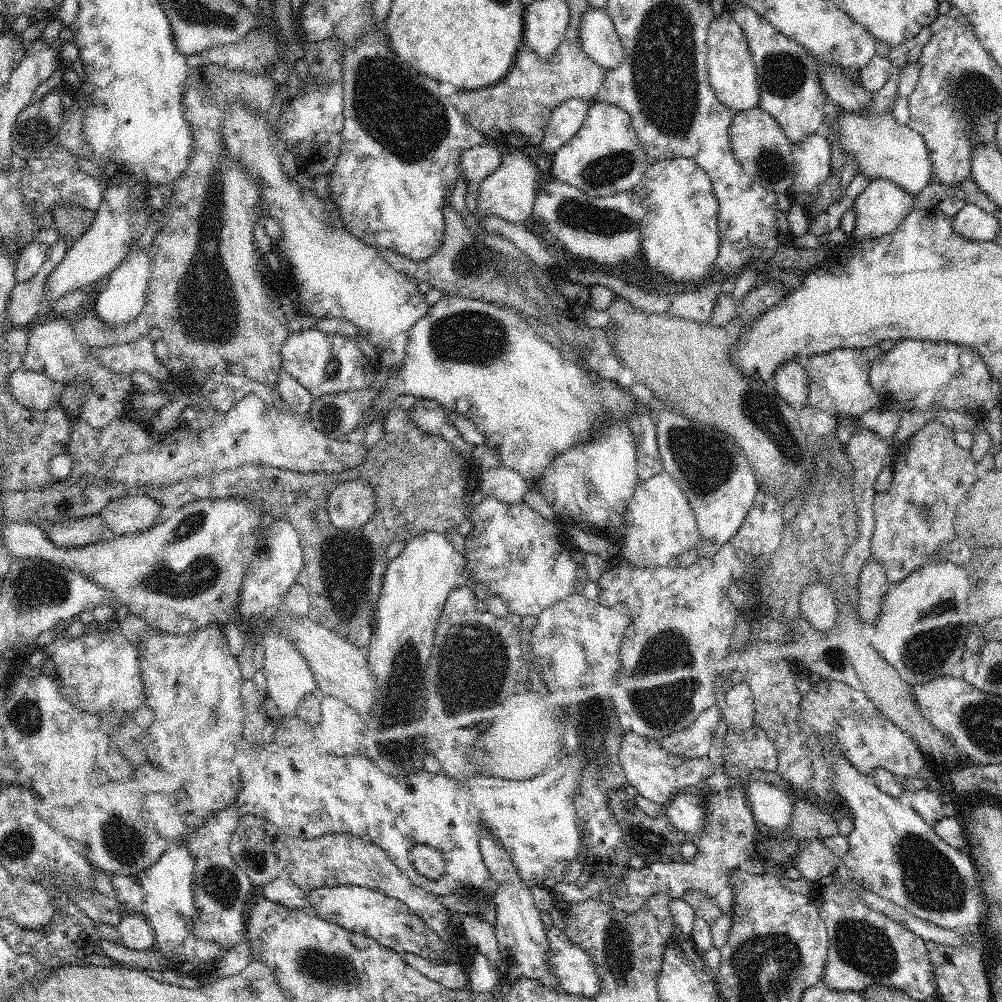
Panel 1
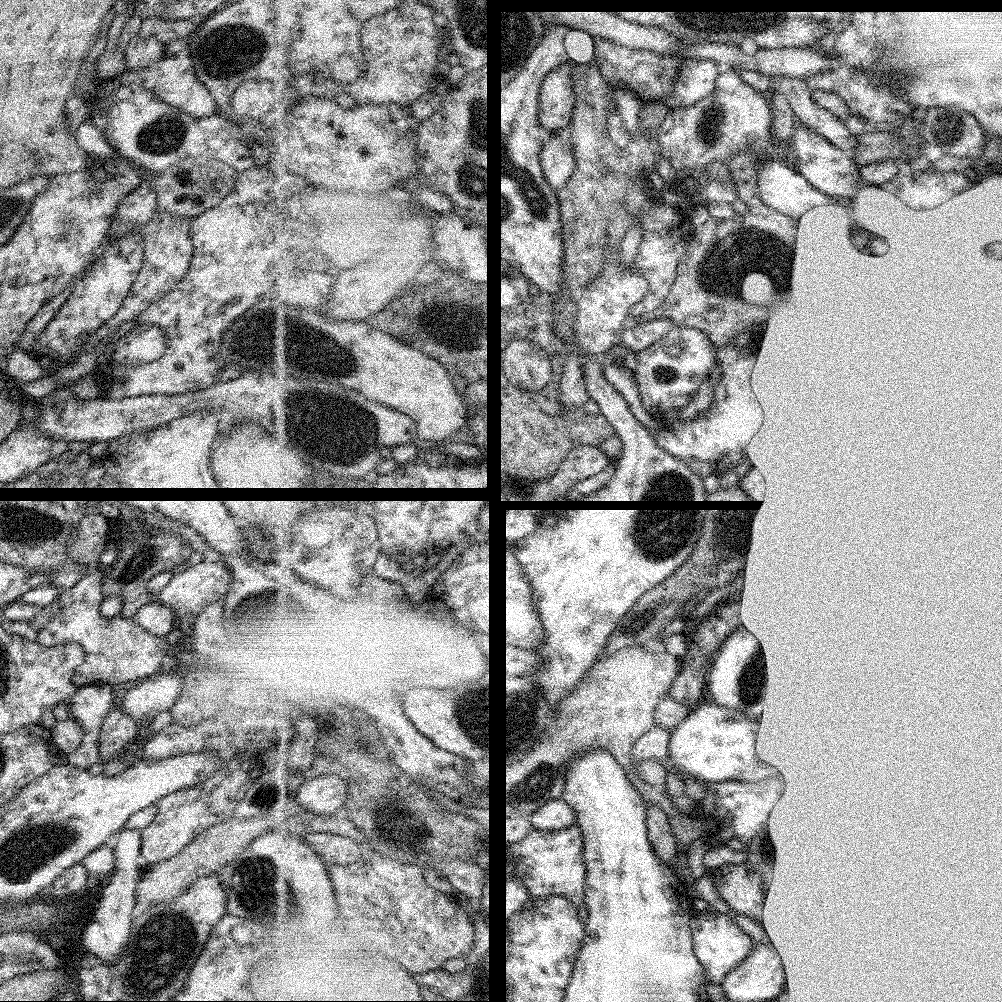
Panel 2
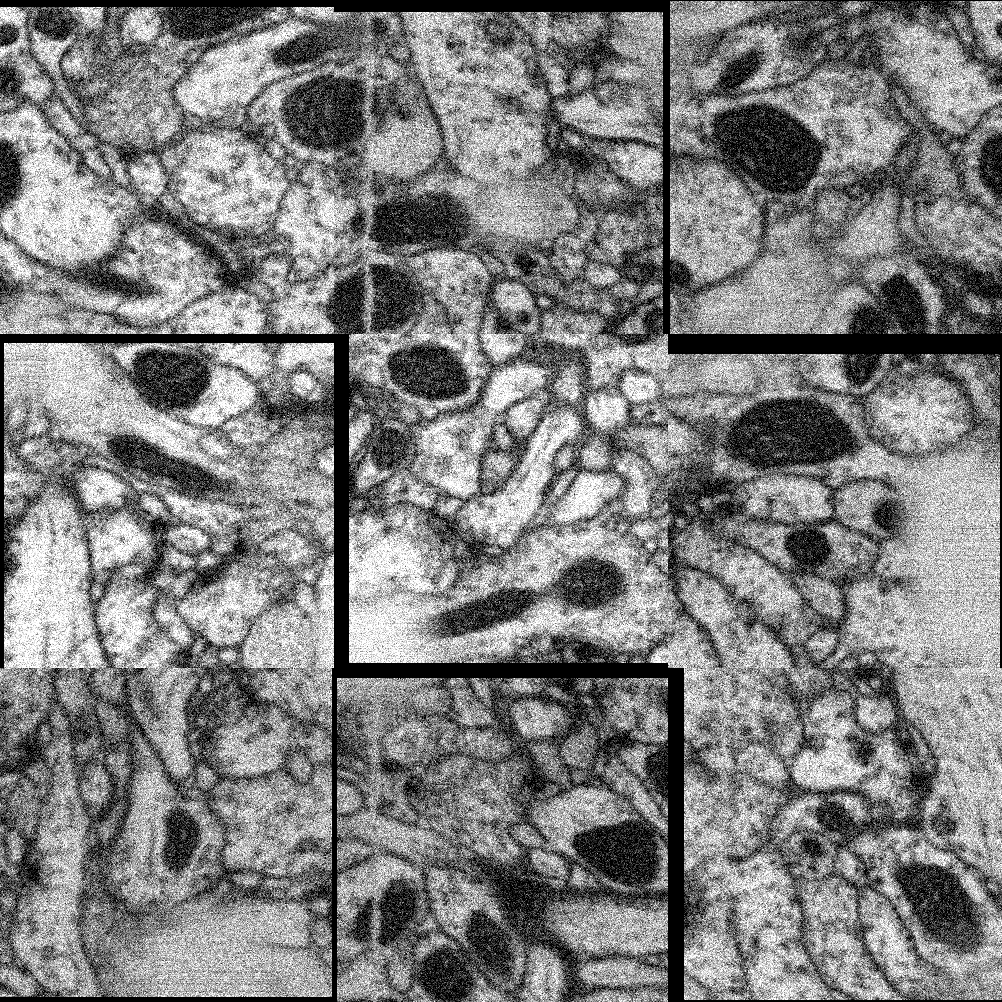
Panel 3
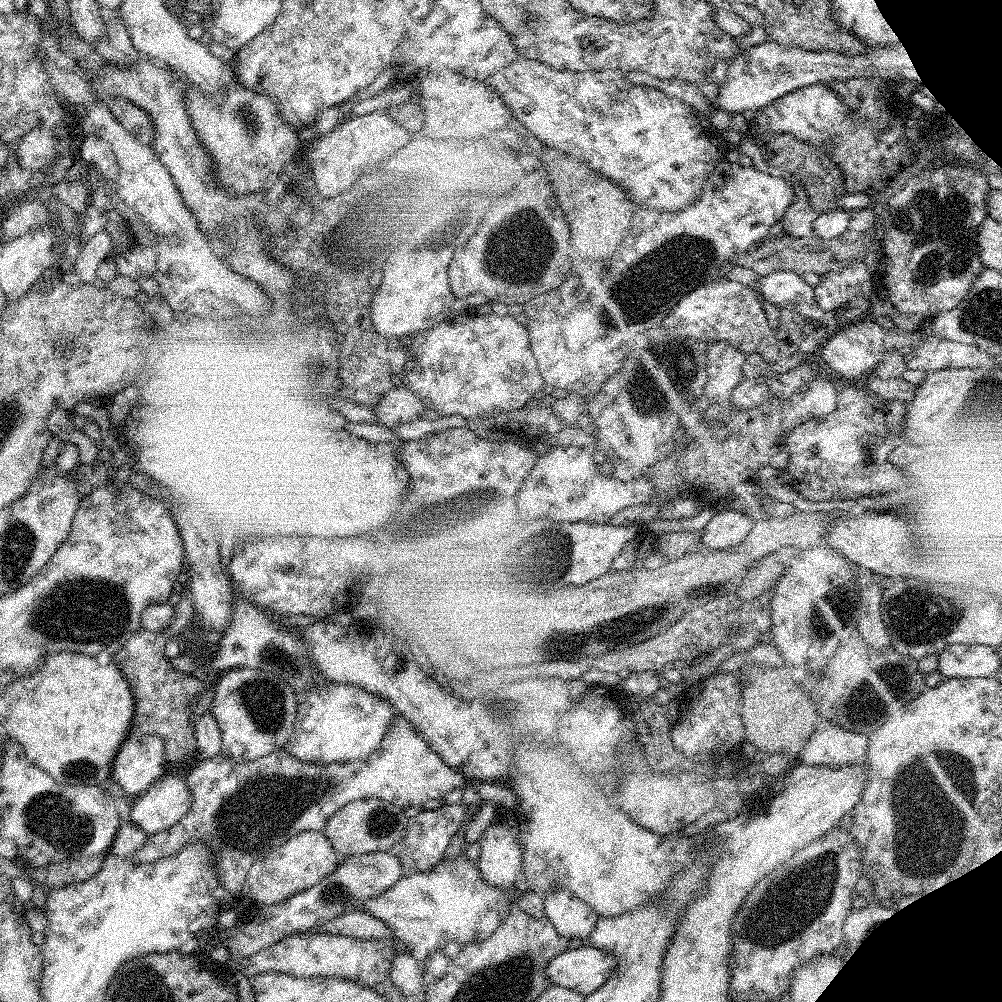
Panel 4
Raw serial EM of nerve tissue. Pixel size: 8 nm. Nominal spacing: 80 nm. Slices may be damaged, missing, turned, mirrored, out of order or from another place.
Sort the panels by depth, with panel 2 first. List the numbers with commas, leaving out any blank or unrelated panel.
2, 1, 3, 4

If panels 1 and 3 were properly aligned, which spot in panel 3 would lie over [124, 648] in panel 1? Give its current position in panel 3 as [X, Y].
[232, 766]

